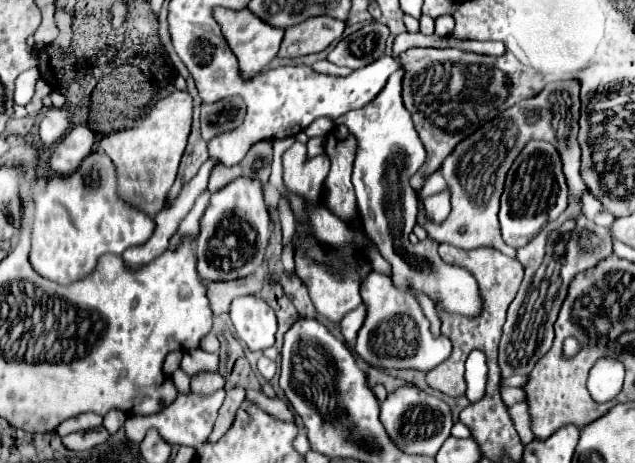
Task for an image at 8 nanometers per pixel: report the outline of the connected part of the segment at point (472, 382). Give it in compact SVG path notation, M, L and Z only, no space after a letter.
M473 350L465 362L465 380L467 389L465 397L475 403L485 395L488 367L486 356L480 350Z

